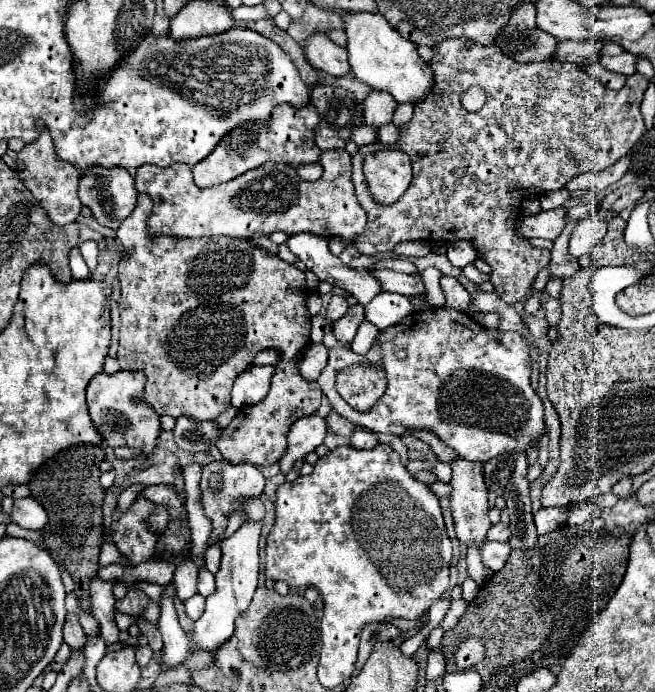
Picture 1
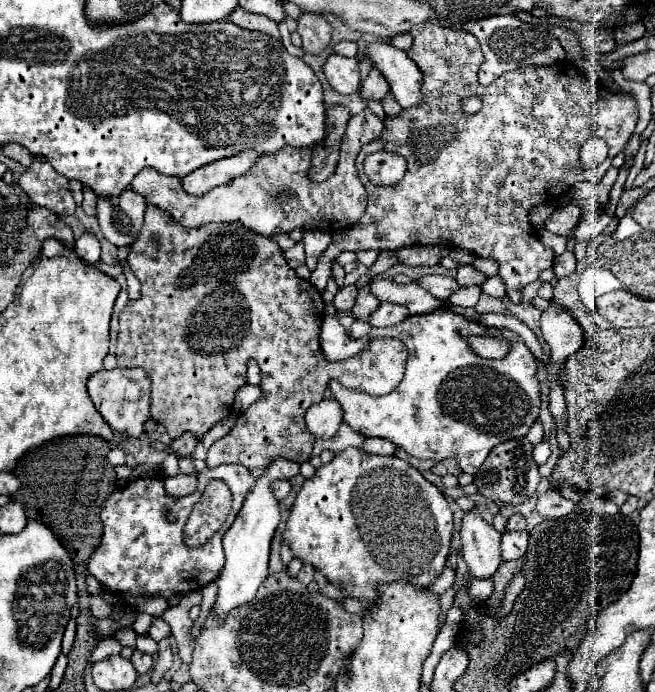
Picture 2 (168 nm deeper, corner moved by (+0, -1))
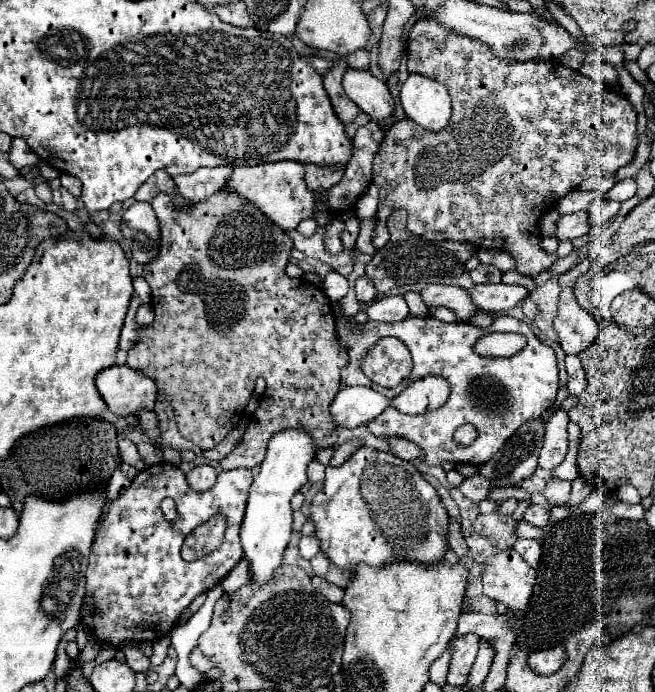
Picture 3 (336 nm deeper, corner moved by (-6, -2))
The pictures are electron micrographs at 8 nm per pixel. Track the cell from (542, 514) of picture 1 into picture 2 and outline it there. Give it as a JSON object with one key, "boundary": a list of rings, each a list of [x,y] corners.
{"boundary":[[[549,488],[545,494],[541,494],[537,498],[537,510],[541,516],[545,518],[561,518],[561,516],[567,516],[575,506],[565,500],[557,490]]]}

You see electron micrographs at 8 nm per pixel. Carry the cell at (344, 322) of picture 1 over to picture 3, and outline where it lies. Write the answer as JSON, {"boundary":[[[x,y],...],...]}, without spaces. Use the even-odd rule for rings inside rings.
{"boundary":[[[395,211],[389,217],[389,231],[391,239],[383,249],[375,253],[371,263],[367,265],[367,277],[375,283],[377,295],[383,295],[391,287],[401,287],[401,285],[411,285],[419,283],[431,277],[456,277],[451,283],[468,289],[474,284],[471,281],[469,272],[465,272],[465,261],[475,253],[475,247],[467,243],[457,243],[457,241],[427,241],[423,237],[417,237],[407,231],[405,227],[405,213]],[[461,273],[463,273],[461,275]],[[457,275],[461,275],[457,277]]]}

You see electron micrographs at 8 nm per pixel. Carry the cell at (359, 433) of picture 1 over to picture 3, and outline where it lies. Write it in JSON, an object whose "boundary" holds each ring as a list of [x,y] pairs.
{"boundary":[[[391,439],[389,441],[389,447],[391,447],[391,453],[399,459],[405,459],[405,461],[413,461],[413,459],[421,459],[419,457],[419,449],[415,449],[415,445],[411,445],[411,441],[399,441],[399,439]]]}

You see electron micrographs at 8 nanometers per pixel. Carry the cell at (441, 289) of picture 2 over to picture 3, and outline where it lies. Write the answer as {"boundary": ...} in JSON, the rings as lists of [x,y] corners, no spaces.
{"boundary":[[[473,285],[465,289],[475,305],[479,305],[481,311],[487,313],[497,313],[497,311],[507,311],[521,301],[529,297],[529,291],[519,285]]]}

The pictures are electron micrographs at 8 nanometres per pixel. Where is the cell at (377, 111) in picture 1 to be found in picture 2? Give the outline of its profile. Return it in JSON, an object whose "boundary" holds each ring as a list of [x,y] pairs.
{"boundary":[[[371,68],[369,76],[363,80],[361,86],[361,98],[363,100],[383,100],[383,96],[389,92],[389,82],[377,72],[377,68]]]}

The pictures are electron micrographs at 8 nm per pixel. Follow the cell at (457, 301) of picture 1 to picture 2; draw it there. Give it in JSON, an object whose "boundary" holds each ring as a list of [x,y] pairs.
{"boundary":[[[465,264],[465,266],[461,266],[461,268],[457,270],[455,280],[457,280],[461,286],[481,286],[487,278],[485,278],[483,272],[475,270],[471,264]]]}

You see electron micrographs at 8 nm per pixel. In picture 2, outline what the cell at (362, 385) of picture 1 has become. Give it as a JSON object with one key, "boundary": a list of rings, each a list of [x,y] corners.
{"boundary":[[[147,206],[143,230],[141,230],[137,242],[133,244],[133,248],[129,252],[127,264],[129,264],[131,272],[135,274],[135,278],[141,282],[141,298],[135,300],[135,302],[129,302],[123,308],[121,316],[119,316],[119,338],[117,338],[117,352],[115,352],[115,356],[117,356],[117,362],[119,362],[121,368],[125,368],[125,366],[139,366],[139,368],[143,368],[149,374],[151,384],[153,384],[151,386],[151,418],[155,422],[163,418],[163,426],[167,428],[167,432],[169,432],[169,436],[173,440],[179,438],[185,432],[191,432],[195,438],[201,440],[211,430],[211,424],[217,424],[219,420],[223,420],[231,412],[231,404],[233,404],[233,398],[235,398],[237,390],[247,382],[247,362],[255,360],[259,364],[259,368],[261,368],[263,398],[257,400],[255,404],[251,404],[239,416],[237,426],[233,426],[233,430],[227,434],[227,438],[217,440],[207,450],[207,466],[209,468],[221,466],[221,464],[243,464],[247,468],[265,468],[277,456],[289,458],[289,460],[299,462],[299,464],[309,462],[315,436],[307,430],[305,412],[309,410],[311,404],[323,400],[323,392],[327,390],[327,384],[329,384],[331,378],[337,378],[343,386],[359,388],[359,390],[363,390],[363,392],[367,392],[371,396],[375,396],[375,394],[379,394],[379,396],[381,394],[389,394],[401,382],[401,376],[405,372],[405,344],[401,344],[399,340],[393,340],[393,338],[389,338],[389,340],[369,340],[367,350],[359,352],[355,358],[349,358],[349,360],[339,360],[339,362],[327,362],[325,360],[325,356],[321,352],[321,346],[319,346],[319,340],[317,340],[319,328],[321,328],[321,320],[323,320],[323,314],[325,314],[325,302],[321,298],[321,292],[309,280],[301,280],[295,274],[295,270],[289,268],[287,260],[283,258],[283,252],[281,252],[279,244],[275,244],[275,240],[269,238],[269,236],[261,236],[261,234],[255,234],[255,232],[249,232],[249,228],[241,228],[241,224],[209,224],[205,228],[181,228],[161,208]]]}

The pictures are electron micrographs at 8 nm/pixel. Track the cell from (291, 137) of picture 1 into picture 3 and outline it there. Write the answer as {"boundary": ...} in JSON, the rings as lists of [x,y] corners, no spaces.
{"boundary":[[[231,165],[203,167],[203,169],[197,169],[191,175],[173,177],[173,181],[177,185],[177,191],[185,199],[189,199],[189,203],[201,203],[201,201],[207,201],[221,187],[225,187],[231,173],[233,173]]]}

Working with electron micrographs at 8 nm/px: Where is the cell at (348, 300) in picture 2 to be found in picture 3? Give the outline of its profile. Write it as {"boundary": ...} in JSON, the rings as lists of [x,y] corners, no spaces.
{"boundary":[[[363,275],[363,277],[359,277],[357,279],[357,283],[355,283],[355,293],[357,293],[357,301],[359,303],[371,303],[373,299],[375,299],[375,287],[371,285],[371,281]]]}

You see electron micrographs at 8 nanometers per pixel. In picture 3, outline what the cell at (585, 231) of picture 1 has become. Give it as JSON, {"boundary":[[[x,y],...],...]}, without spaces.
{"boundary":[[[597,199],[591,207],[589,207],[589,215],[591,215],[591,225],[599,227],[611,221],[611,217],[615,217],[619,211],[619,203],[615,201],[605,201],[605,199]]]}

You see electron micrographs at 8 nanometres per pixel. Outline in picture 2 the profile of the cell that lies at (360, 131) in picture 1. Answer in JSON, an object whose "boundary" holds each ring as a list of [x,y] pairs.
{"boundary":[[[369,108],[353,116],[343,136],[337,170],[329,180],[321,184],[307,178],[307,170],[311,166],[309,148],[283,148],[271,156],[261,156],[245,176],[239,176],[225,186],[217,186],[203,196],[187,194],[179,178],[165,176],[153,168],[141,170],[139,176],[131,182],[131,190],[137,190],[147,200],[147,204],[159,206],[161,210],[169,212],[183,228],[199,228],[211,222],[239,222],[245,228],[263,236],[289,234],[295,228],[341,232],[351,228],[365,214],[367,192],[357,176],[355,158],[363,144],[379,138],[381,130],[383,120],[377,118]]]}

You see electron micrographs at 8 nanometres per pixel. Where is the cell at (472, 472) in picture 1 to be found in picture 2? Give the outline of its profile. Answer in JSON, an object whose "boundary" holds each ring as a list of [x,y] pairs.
{"boundary":[[[469,510],[461,528],[463,556],[475,578],[491,578],[501,566],[501,534],[483,518]]]}

